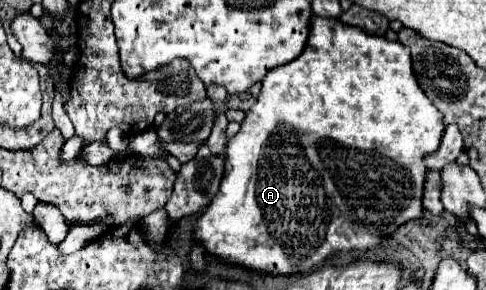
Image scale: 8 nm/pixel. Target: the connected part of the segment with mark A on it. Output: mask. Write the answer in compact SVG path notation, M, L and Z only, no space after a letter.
M311 16L309 22L309 40L301 56L297 56L293 62L283 64L267 72L267 76L261 82L261 94L257 102L247 110L245 120L241 122L241 130L227 142L227 168L225 168L225 178L223 184L209 204L207 212L195 222L195 238L201 240L203 248L195 248L191 254L191 264L195 270L205 268L203 252L215 254L217 258L239 264L245 268L261 270L261 272L271 272L271 274L295 274L295 272L309 272L315 266L319 266L325 258L329 258L333 252L349 250L349 248L359 248L367 250L379 244L379 236L389 236L399 228L401 224L419 218L423 212L423 182L425 182L425 164L423 156L435 152L439 148L439 140L443 136L443 116L435 108L435 104L425 96L425 92L419 88L417 78L413 76L411 68L411 58L409 58L409 48L387 40L385 36L375 36L367 34L361 28L347 26L337 18L321 18L321 16Z

